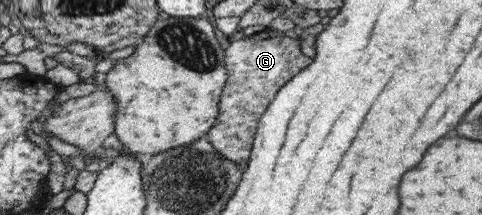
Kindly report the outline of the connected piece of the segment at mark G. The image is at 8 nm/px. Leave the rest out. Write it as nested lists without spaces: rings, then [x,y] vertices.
[[[267,28],[231,41],[223,51],[227,79],[219,98],[220,113],[214,127],[208,131],[210,139],[207,137],[207,141],[224,159],[236,163],[242,169],[250,155],[258,119],[275,94],[311,61],[311,57],[300,52],[298,45],[297,40],[273,33]]]

